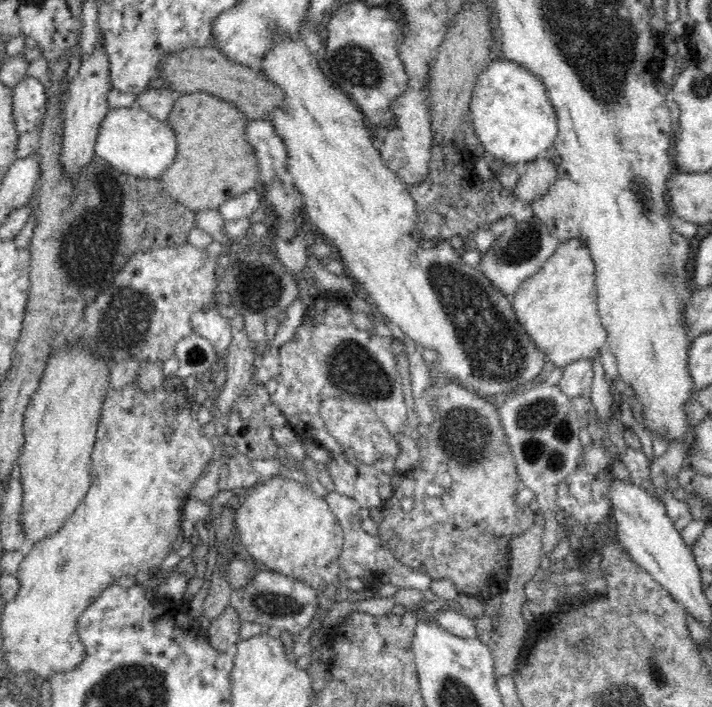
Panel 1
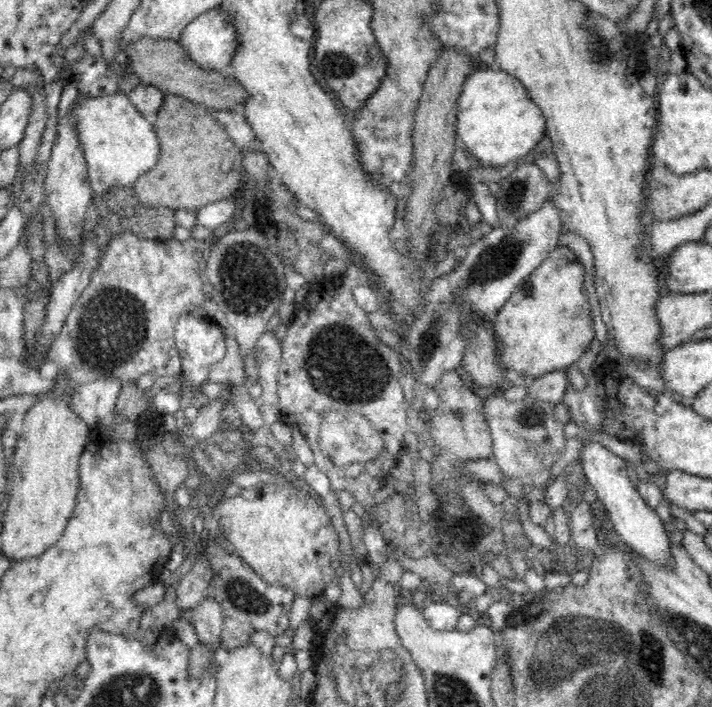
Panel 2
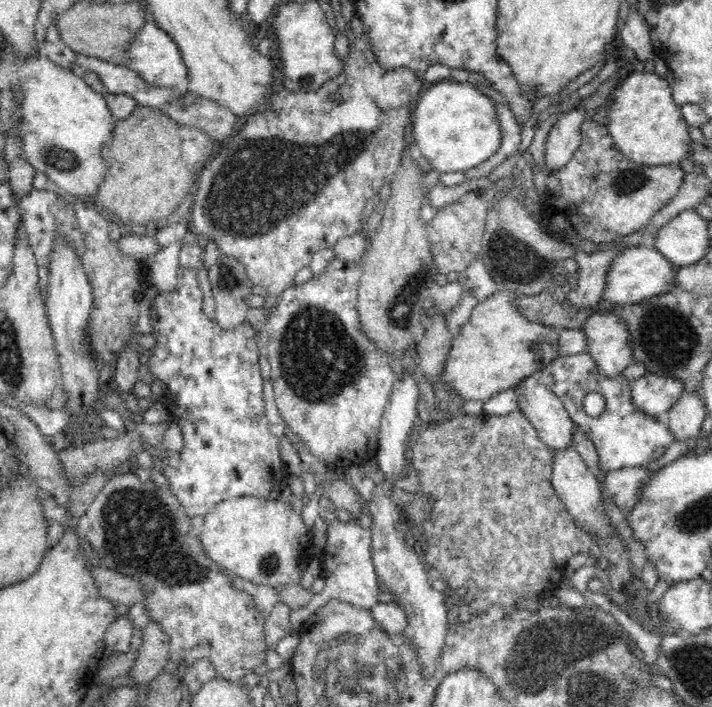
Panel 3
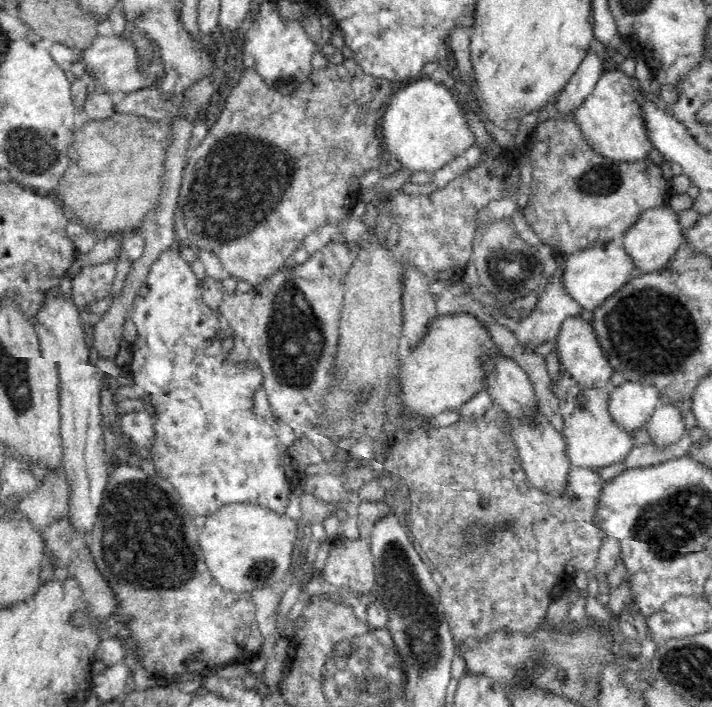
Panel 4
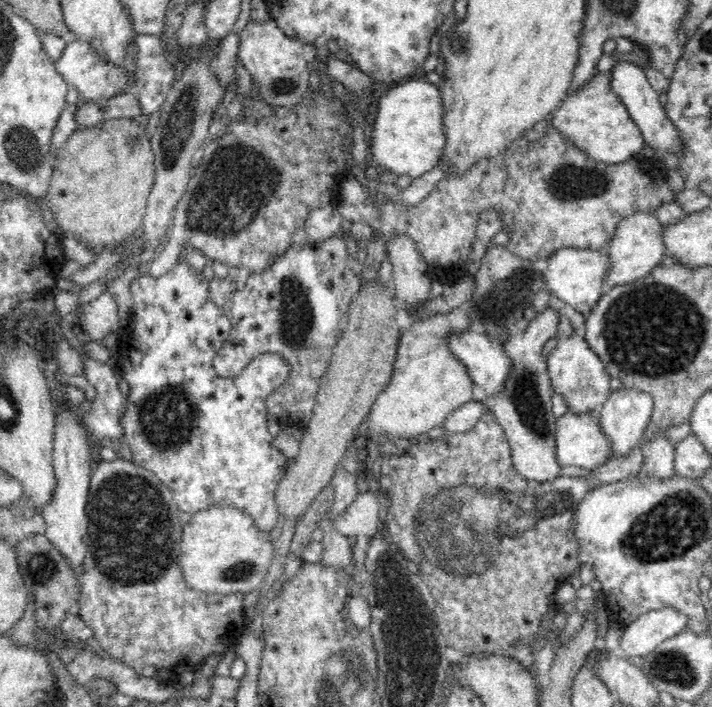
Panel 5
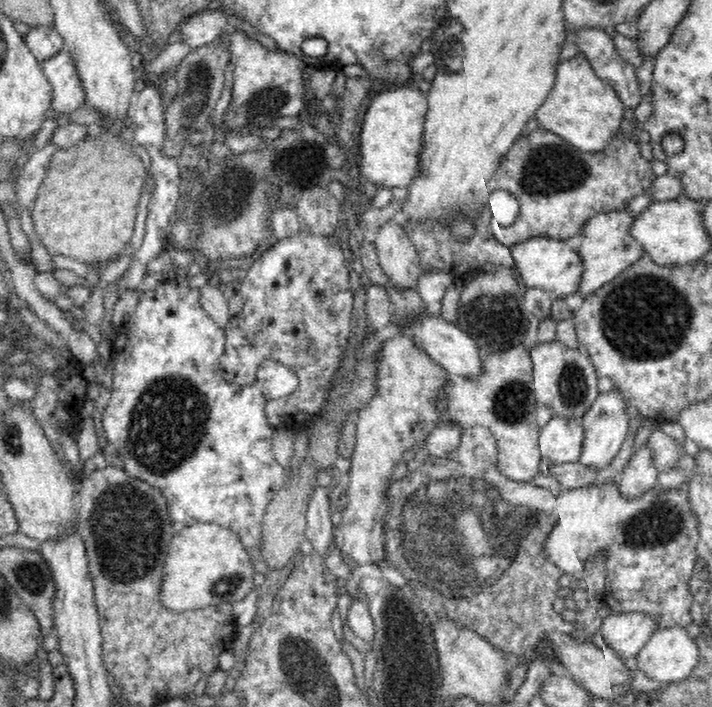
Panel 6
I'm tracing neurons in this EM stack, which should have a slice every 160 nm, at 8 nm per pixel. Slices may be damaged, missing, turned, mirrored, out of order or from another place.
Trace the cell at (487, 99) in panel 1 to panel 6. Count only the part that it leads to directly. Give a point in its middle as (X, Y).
(392, 134)

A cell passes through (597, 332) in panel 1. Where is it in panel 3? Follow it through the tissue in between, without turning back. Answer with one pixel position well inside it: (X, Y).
(497, 348)

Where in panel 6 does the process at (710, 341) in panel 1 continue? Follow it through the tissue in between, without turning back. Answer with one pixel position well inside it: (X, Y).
(606, 425)

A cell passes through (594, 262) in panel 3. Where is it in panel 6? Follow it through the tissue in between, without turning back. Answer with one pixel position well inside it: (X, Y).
(503, 399)

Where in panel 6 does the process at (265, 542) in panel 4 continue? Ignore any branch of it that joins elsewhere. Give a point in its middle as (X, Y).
(206, 565)

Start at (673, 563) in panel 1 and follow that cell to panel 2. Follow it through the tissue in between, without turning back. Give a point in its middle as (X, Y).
(635, 522)

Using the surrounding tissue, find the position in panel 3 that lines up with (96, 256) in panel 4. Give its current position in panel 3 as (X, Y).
(104, 258)

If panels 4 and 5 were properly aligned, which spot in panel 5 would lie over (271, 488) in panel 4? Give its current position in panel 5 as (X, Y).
(263, 486)

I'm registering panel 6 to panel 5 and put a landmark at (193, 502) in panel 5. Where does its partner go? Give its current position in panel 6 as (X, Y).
(195, 512)

